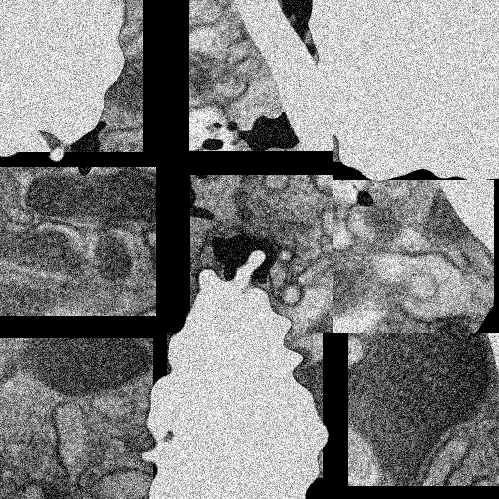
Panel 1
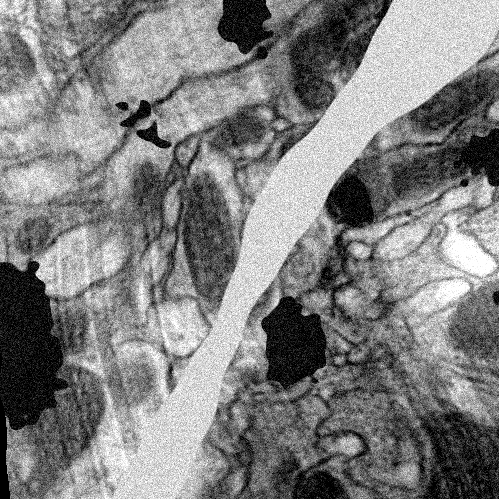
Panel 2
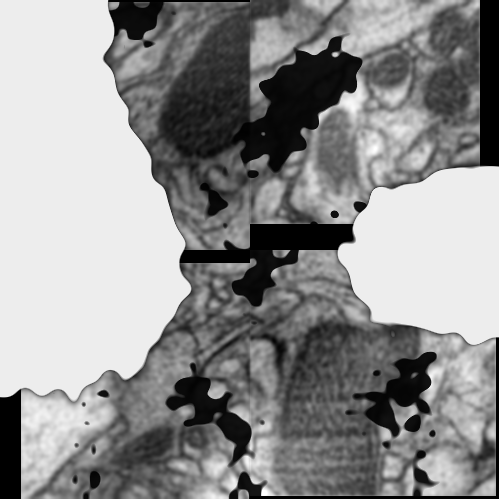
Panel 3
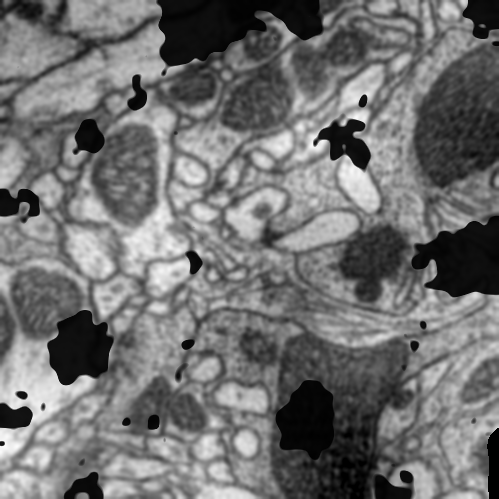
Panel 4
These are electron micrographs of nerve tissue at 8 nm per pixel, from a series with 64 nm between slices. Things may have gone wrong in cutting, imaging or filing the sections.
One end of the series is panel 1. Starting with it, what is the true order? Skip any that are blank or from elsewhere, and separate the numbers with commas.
1, 2, 4, 3

